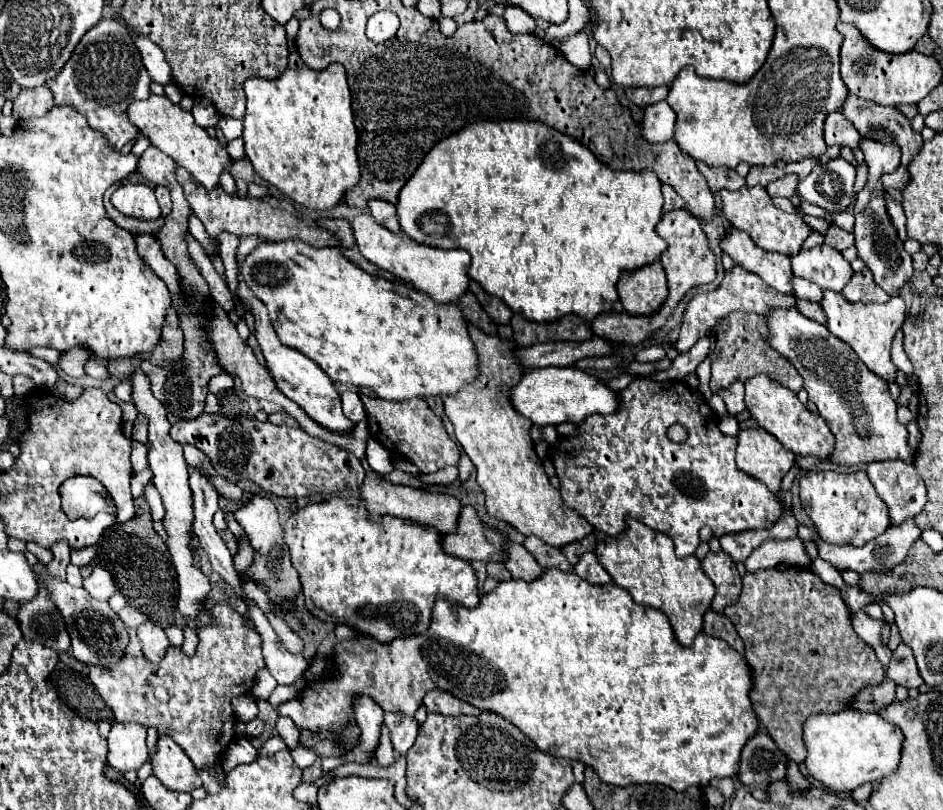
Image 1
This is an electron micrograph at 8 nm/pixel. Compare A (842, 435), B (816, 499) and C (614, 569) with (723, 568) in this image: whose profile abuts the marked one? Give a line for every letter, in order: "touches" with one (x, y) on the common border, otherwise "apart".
A: apart
B: apart
C: touches (711, 581)

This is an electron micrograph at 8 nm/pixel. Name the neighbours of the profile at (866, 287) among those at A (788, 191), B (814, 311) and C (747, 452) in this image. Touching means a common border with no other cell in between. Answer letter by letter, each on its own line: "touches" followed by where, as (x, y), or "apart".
A: apart
B: apart
C: apart

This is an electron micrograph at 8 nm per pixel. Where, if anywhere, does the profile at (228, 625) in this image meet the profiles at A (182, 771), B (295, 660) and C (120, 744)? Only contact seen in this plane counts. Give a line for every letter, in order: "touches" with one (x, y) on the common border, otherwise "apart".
A: touches (181, 749)
B: touches (261, 648)
C: touches (132, 722)

